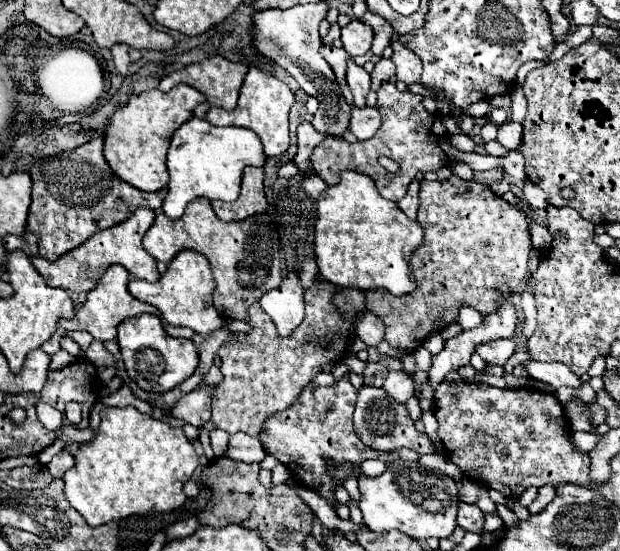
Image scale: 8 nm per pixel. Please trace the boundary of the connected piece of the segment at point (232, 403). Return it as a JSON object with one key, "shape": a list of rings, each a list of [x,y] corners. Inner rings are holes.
{"shape":[[[321,282],[317,288],[313,286],[307,290],[304,293],[305,318],[287,338],[277,336],[275,324],[259,304],[249,308],[251,332],[231,334],[231,338],[219,348],[223,362],[221,372],[225,378],[217,384],[211,404],[211,422],[217,428],[229,434],[245,432],[249,436],[259,436],[263,422],[271,418],[271,414],[293,406],[301,390],[323,370],[323,364],[343,358],[343,350],[347,350],[347,340],[351,338],[351,326],[331,304],[333,292],[335,288],[329,282]]]}

